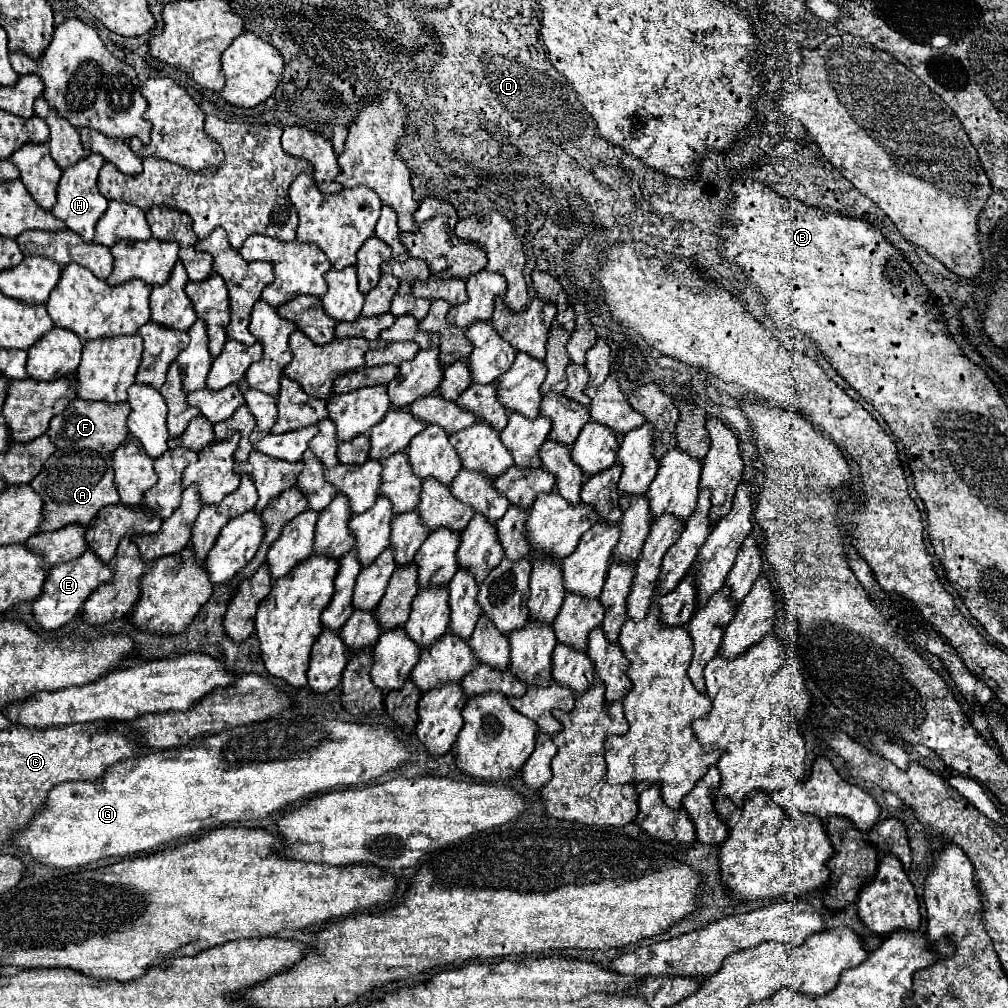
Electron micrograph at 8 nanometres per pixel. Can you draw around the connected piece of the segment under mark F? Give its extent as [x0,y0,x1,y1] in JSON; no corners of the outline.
[48,398,130,452]

